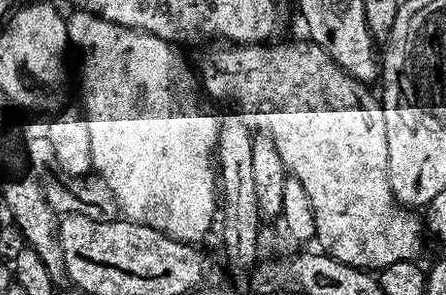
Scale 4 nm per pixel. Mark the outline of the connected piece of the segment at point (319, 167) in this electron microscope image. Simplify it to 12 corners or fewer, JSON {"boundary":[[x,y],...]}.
{"boundary":[[310,40],[212,44],[204,90],[274,140],[319,249],[419,259],[380,99]]}

